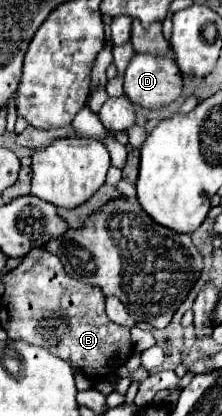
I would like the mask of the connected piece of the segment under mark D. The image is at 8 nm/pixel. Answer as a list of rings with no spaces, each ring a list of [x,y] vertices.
[[[136,53],[124,73],[124,93],[126,97],[144,109],[158,109],[174,103],[182,95],[182,73],[172,59],[172,55],[140,55]]]

